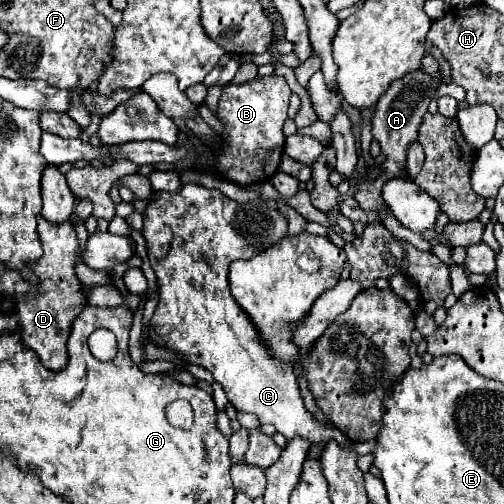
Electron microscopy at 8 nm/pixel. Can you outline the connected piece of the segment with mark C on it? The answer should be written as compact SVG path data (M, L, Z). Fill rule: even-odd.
M184 184L180 192L154 192L154 200L144 212L144 238L148 246L148 258L160 282L160 302L150 320L150 340L160 348L170 348L190 364L198 364L212 372L214 380L222 384L230 404L238 412L252 412L258 416L260 424L274 424L280 434L292 440L296 434L308 438L310 442L336 440L346 448L354 448L358 454L368 454L376 448L376 438L370 442L350 442L338 428L320 424L304 406L298 392L296 376L290 364L274 360L268 356L256 328L248 322L248 316L240 312L240 306L230 296L228 288L228 266L234 260L250 260L252 256L272 248L282 238L288 236L288 220L278 212L268 208L264 202L238 204L218 190L208 190L198 184Z

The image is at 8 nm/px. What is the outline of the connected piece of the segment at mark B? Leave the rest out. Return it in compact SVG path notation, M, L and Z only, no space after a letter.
M282 76L254 78L244 84L228 84L222 88L222 96L218 102L218 118L226 128L224 144L214 154L214 170L218 176L236 182L240 186L266 182L278 170L284 134L282 124L288 118L288 102L292 90L288 88Z

